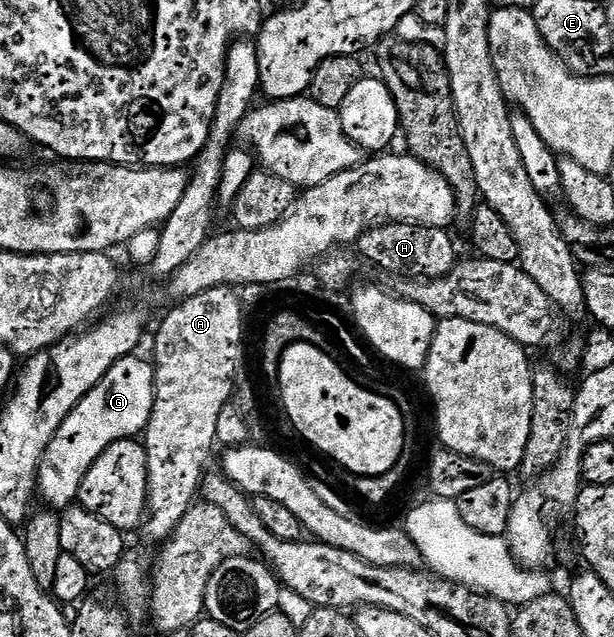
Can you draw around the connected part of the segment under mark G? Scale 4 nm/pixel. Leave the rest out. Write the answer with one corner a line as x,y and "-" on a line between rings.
134,353
115,361
111,369
107,369
107,375
103,381
71,409
67,421
59,425
57,434
47,445
47,449
41,458
41,464
37,466
37,490
36,494
42,499
44,506
49,509
64,509
74,506
78,502
77,494
81,488
83,477
87,469
91,467
107,448
120,439
131,439
140,436
144,432
145,426
149,424
151,409
155,401
155,389
153,388
153,364
148,358
140,359
140,354

